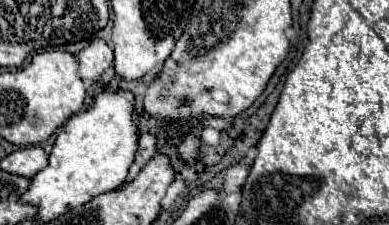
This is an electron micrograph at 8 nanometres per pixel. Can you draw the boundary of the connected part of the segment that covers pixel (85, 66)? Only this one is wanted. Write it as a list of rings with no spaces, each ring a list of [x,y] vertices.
[[[94,39],[88,43],[88,47],[84,47],[78,53],[78,63],[80,63],[80,79],[84,81],[98,81],[102,77],[102,73],[112,65],[112,49],[102,41],[102,39]]]

